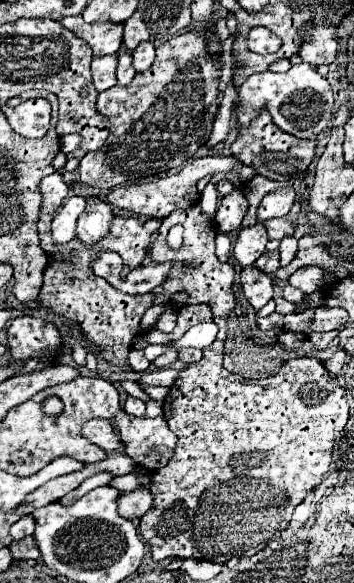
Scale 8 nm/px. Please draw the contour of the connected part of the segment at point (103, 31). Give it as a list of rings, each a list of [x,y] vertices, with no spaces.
[[[67,16],[61,20],[65,28],[69,28],[73,34],[83,38],[91,50],[93,56],[105,56],[105,54],[117,54],[123,44],[123,24],[121,22],[95,22],[87,24],[81,16]]]

